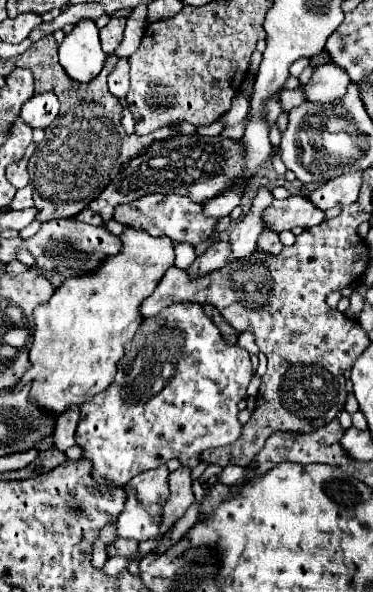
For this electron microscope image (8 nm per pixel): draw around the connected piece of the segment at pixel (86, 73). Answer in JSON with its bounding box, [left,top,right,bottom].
[59,20,107,82]

